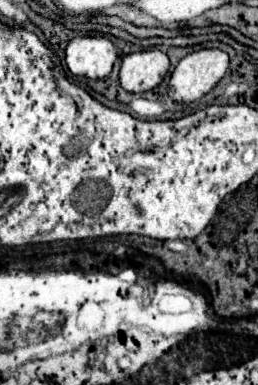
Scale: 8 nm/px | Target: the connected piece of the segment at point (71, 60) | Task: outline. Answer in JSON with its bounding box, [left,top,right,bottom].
[66,36,116,78]

